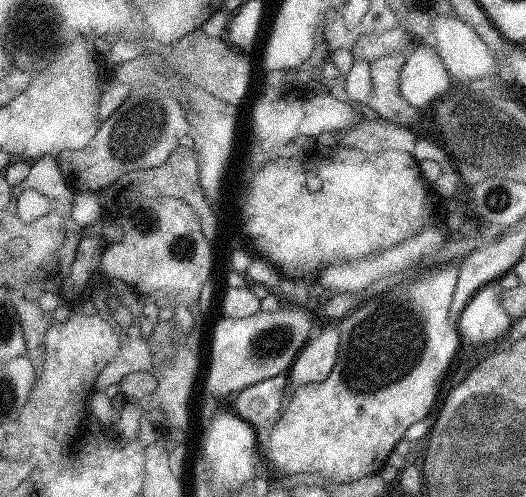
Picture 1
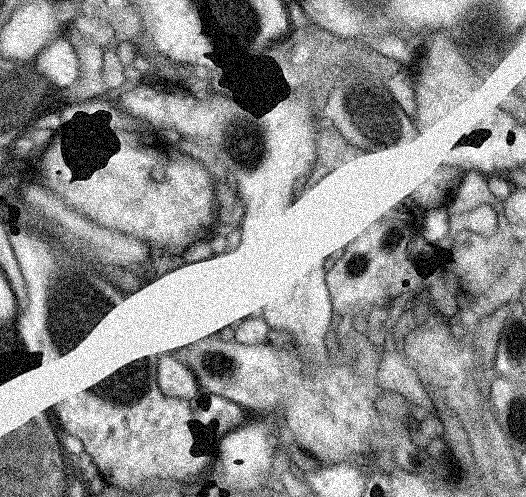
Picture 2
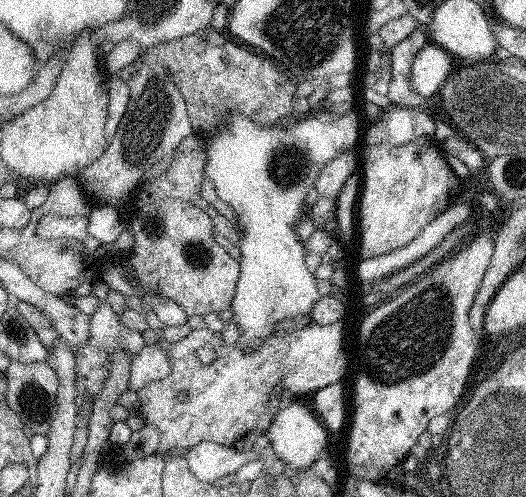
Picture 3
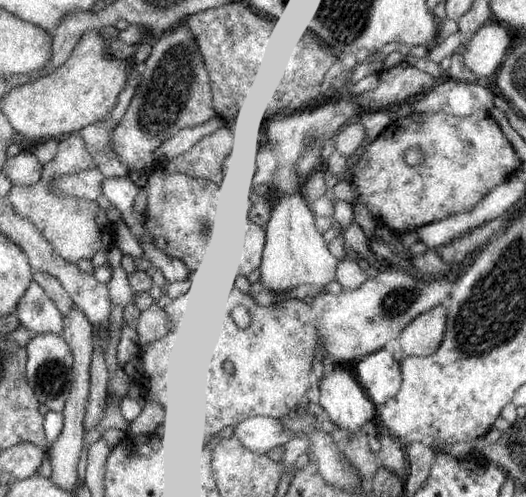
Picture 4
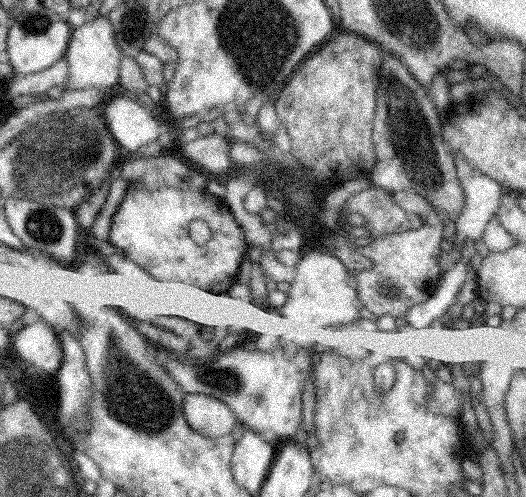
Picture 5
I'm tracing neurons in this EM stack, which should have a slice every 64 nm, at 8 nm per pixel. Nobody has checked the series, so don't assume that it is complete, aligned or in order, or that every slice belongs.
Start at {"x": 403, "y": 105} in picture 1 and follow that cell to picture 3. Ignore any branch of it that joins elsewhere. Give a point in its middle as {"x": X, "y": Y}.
{"x": 401, "y": 93}

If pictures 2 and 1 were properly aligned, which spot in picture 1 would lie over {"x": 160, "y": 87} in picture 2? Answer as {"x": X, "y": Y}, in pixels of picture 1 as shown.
{"x": 308, "y": 93}

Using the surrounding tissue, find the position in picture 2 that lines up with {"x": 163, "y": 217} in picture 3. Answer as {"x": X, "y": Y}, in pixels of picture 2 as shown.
{"x": 385, "y": 231}

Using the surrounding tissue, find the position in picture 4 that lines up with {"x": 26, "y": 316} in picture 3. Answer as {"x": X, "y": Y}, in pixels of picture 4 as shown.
{"x": 48, "y": 292}

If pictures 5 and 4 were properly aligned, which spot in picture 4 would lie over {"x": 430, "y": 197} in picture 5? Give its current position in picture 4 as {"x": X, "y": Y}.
{"x": 156, "y": 137}

